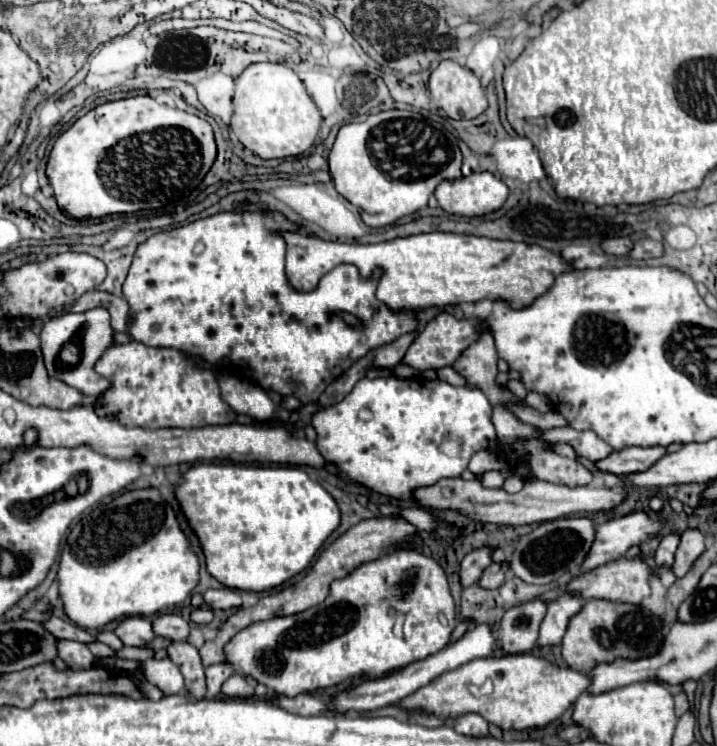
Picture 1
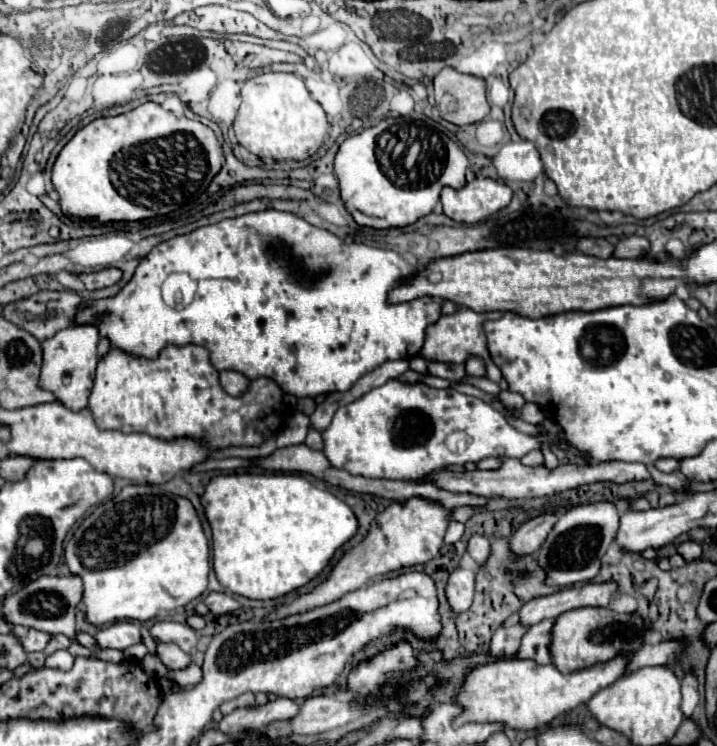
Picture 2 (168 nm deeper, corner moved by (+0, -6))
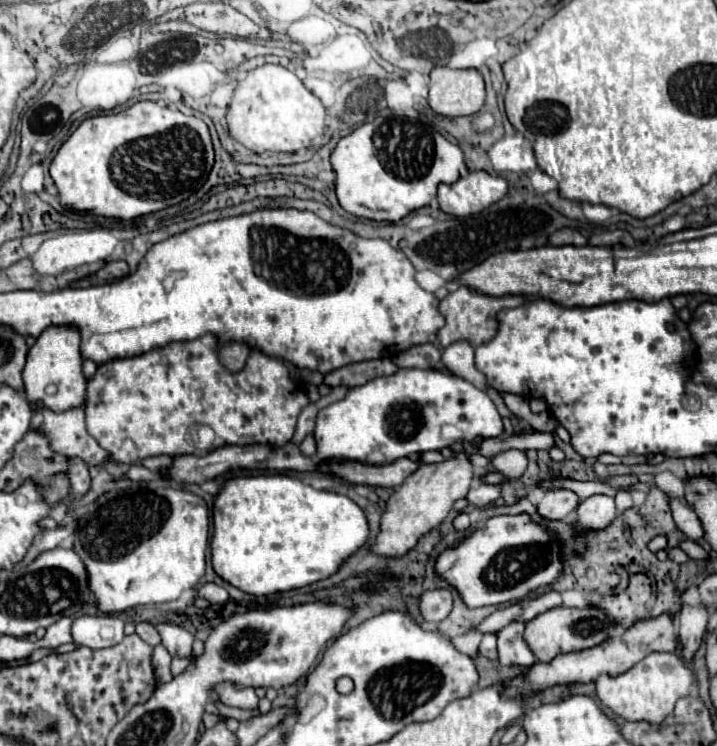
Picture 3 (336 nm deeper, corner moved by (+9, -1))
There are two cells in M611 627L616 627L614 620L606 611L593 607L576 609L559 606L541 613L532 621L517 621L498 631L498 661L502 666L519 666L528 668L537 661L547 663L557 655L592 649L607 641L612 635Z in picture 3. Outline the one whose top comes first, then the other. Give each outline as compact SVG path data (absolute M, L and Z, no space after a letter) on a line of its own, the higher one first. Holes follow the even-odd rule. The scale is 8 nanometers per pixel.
M559 606L528 621L524 629L524 638L537 661L547 663L557 655L592 649L601 645L612 635L612 631L609 632L611 627L616 627L614 620L597 606L583 609Z
M517 621L498 631L498 661L502 666L519 666L528 668L536 663L535 655L525 642L526 623Z

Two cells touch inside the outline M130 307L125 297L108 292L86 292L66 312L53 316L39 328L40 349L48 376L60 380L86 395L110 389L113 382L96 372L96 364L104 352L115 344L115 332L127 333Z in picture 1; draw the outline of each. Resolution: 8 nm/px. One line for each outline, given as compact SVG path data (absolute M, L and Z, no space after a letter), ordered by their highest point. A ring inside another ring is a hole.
M92 290L86 292L66 311L85 312L91 308L105 308L110 313L110 323L115 332L127 333L129 328L130 307L125 297L114 296L108 292Z
M105 308L85 312L66 311L53 316L39 328L40 349L48 376L60 380L86 395L96 395L110 389L113 382L96 372L96 364L104 352L115 344L110 313Z

